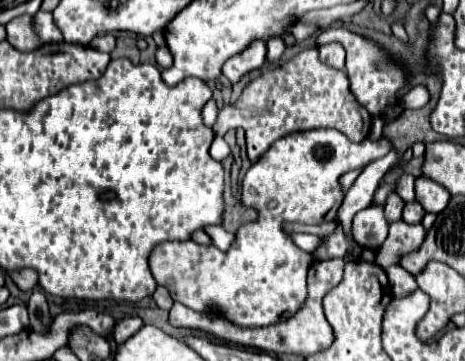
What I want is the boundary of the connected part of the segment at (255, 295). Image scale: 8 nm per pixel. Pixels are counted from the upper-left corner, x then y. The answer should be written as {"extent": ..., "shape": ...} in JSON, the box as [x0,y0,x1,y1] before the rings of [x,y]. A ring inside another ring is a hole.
{"extent":[149,128,391,326],"shape":[[[327,128],[283,136],[275,142],[275,148],[269,148],[251,164],[243,178],[241,202],[247,208],[255,208],[259,218],[239,226],[227,252],[215,246],[195,244],[193,240],[167,240],[157,244],[149,258],[149,270],[155,282],[165,286],[173,300],[199,312],[217,310],[239,326],[269,326],[295,316],[303,308],[303,300],[307,300],[305,278],[313,258],[359,258],[361,248],[351,248],[345,232],[335,230],[323,238],[323,246],[311,256],[291,242],[289,234],[281,230],[281,224],[335,222],[335,214],[343,202],[339,178],[349,170],[383,158],[389,148],[391,144],[385,138],[379,142],[371,142],[369,138],[351,142],[341,132]]]}

